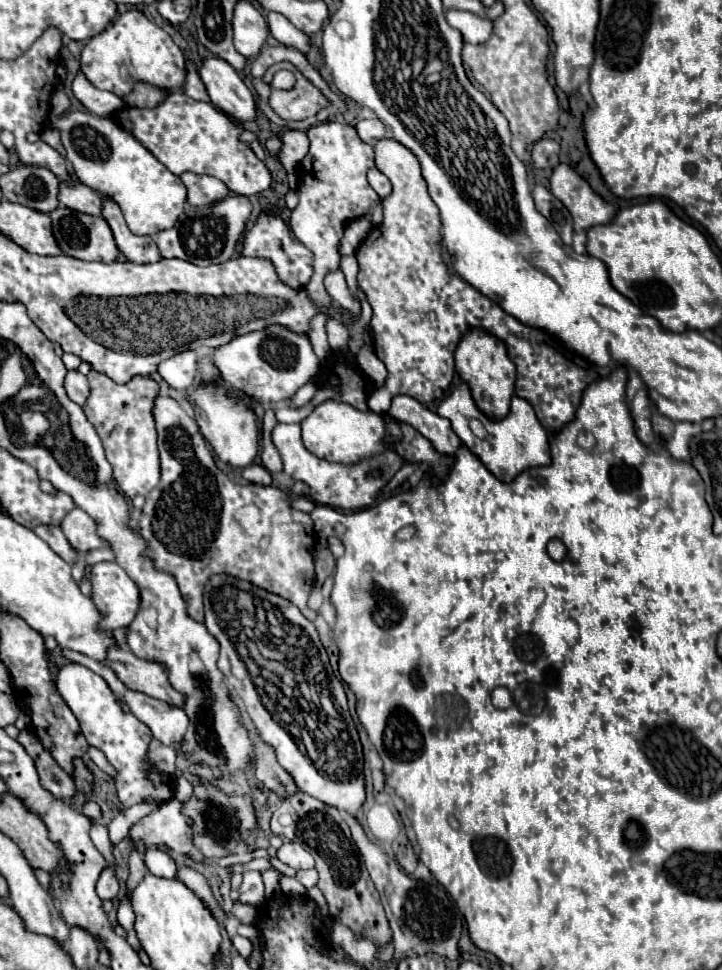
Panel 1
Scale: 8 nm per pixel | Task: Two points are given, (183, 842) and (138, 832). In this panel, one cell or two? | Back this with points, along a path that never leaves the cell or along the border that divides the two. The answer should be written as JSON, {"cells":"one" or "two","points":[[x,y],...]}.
{"cells":"one","points":[[161,829]]}

